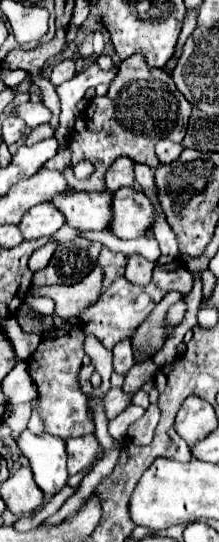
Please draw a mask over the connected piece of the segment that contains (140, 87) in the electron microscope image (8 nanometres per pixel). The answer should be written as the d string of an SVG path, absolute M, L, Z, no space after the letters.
M131 56L119 68L117 78L113 80L109 92L105 96L95 96L76 119L69 148L73 152L71 164L81 160L91 160L95 166L95 174L89 180L77 180L71 168L63 170L63 176L73 190L99 190L109 192L105 188L105 172L117 156L131 156L133 160L149 160L149 166L159 166L155 144L161 138L169 138L173 142L181 142L187 130L191 114L191 104L177 90L173 78L163 70L147 66L141 56Z

